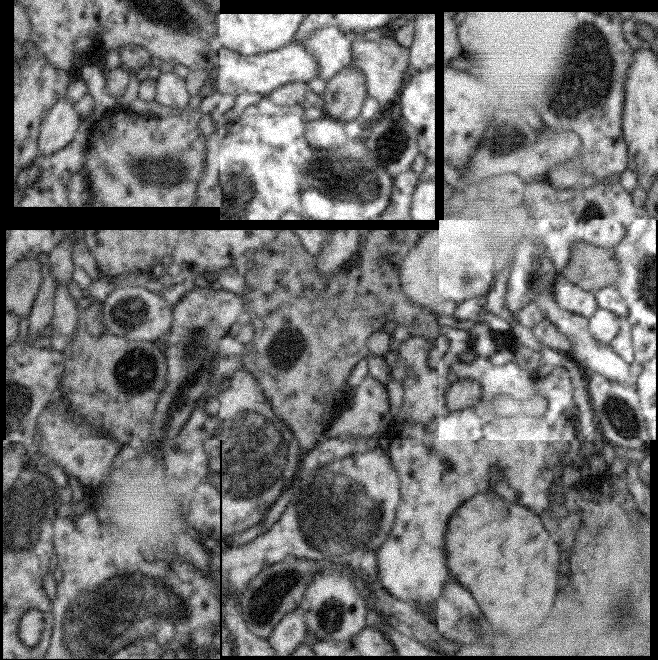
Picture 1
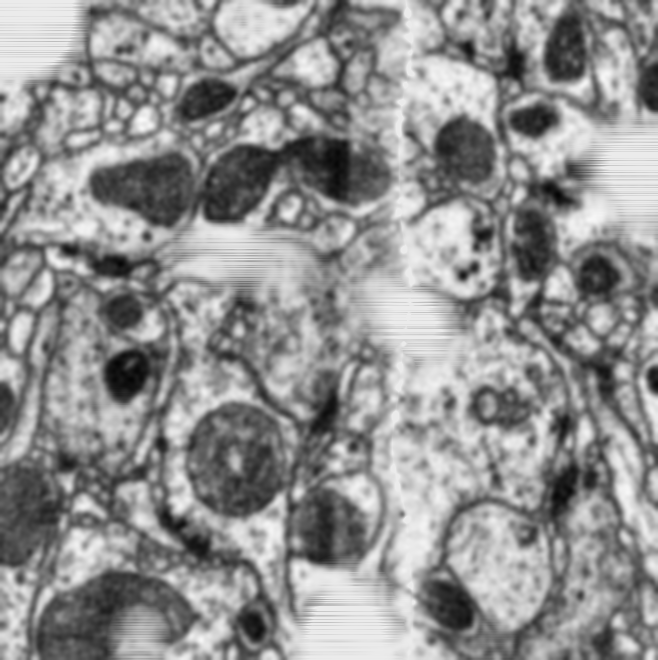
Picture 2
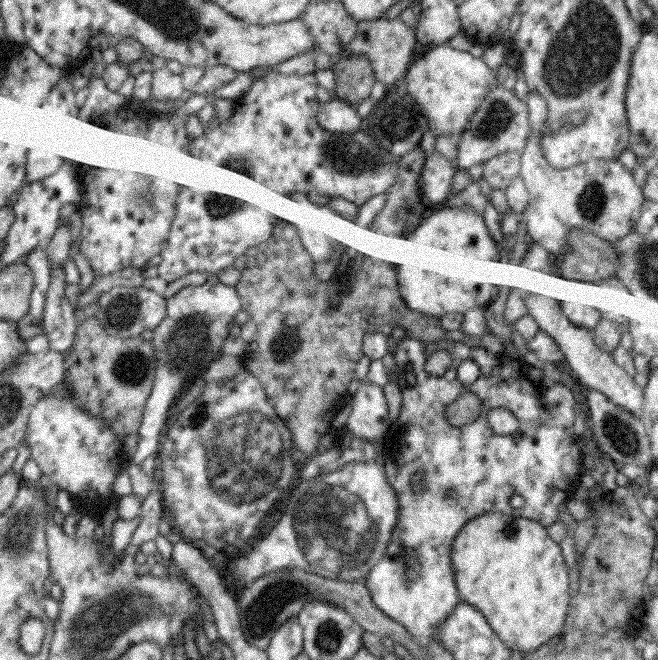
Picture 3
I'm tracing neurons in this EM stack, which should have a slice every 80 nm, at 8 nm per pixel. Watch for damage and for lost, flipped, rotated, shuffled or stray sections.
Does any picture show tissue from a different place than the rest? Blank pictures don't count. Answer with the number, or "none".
none

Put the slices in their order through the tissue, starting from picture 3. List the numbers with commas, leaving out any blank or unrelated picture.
3, 1, 2

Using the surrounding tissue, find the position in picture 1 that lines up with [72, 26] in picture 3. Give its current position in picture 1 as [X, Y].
[80, 34]

